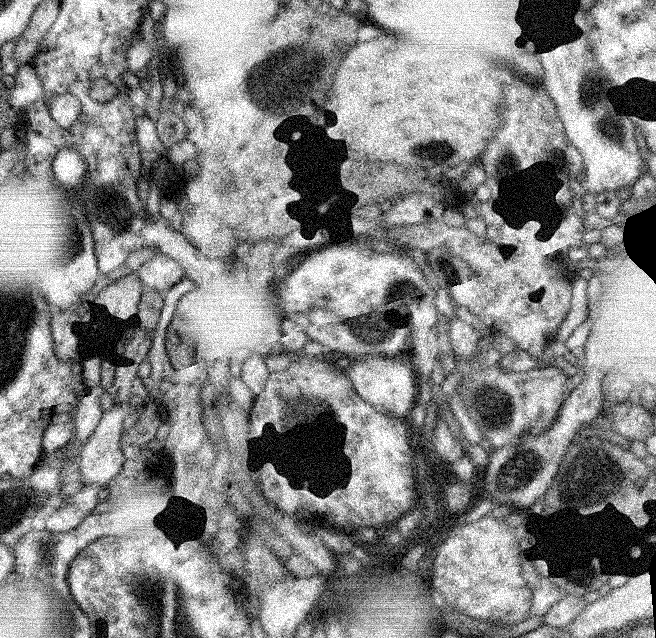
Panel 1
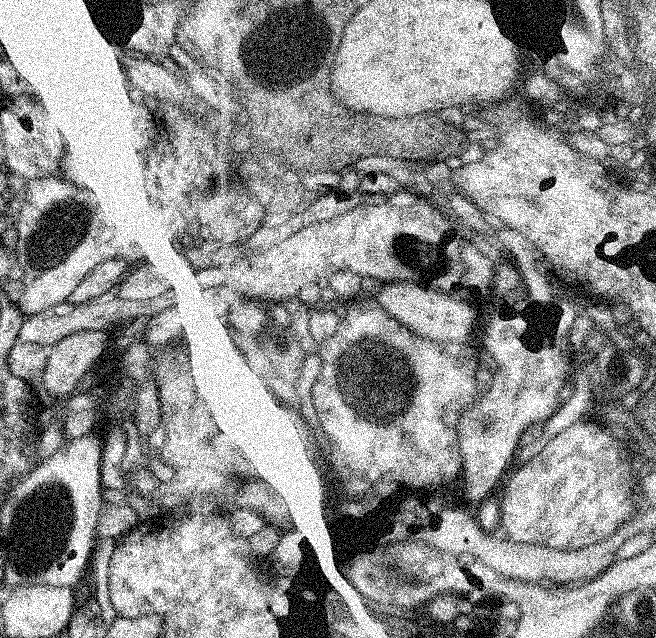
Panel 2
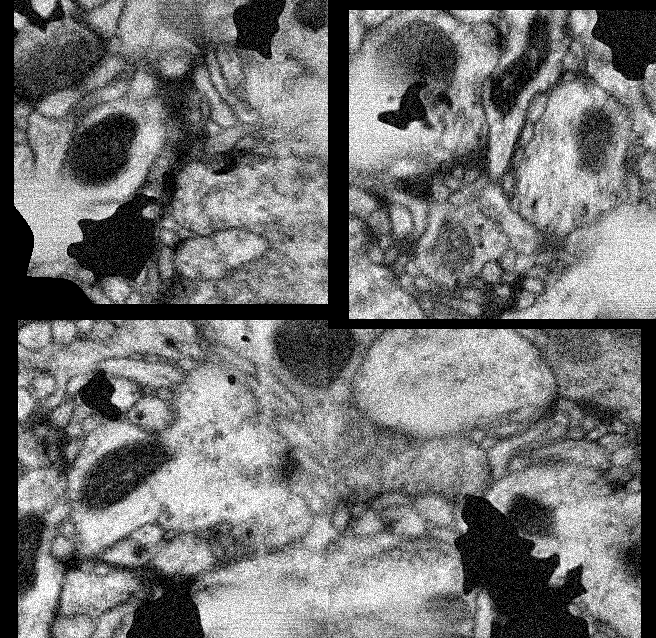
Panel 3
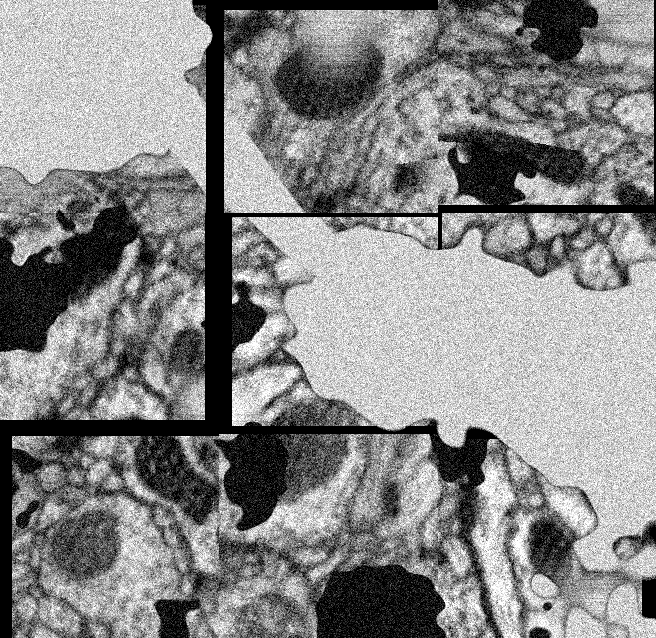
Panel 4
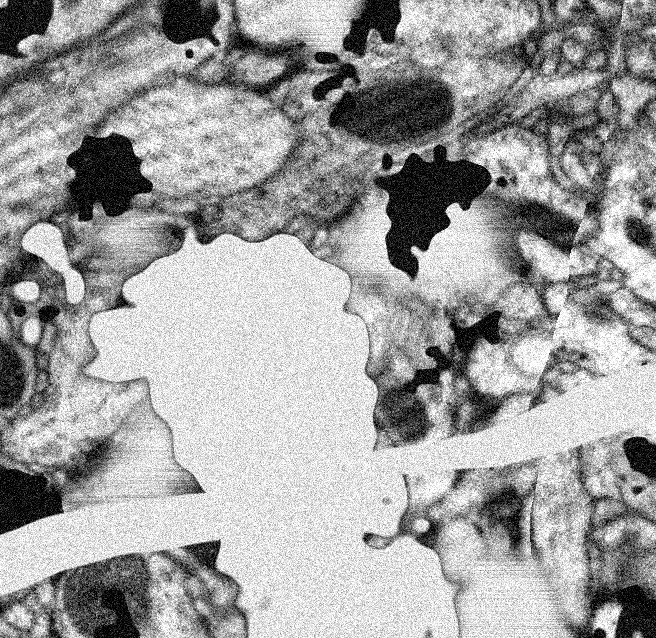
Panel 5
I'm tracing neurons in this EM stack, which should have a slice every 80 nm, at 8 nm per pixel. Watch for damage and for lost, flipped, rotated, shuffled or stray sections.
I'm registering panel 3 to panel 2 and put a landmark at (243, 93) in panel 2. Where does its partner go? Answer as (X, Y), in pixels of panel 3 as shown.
(285, 391)

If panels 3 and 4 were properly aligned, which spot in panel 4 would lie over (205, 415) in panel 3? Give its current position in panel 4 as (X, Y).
(442, 111)

